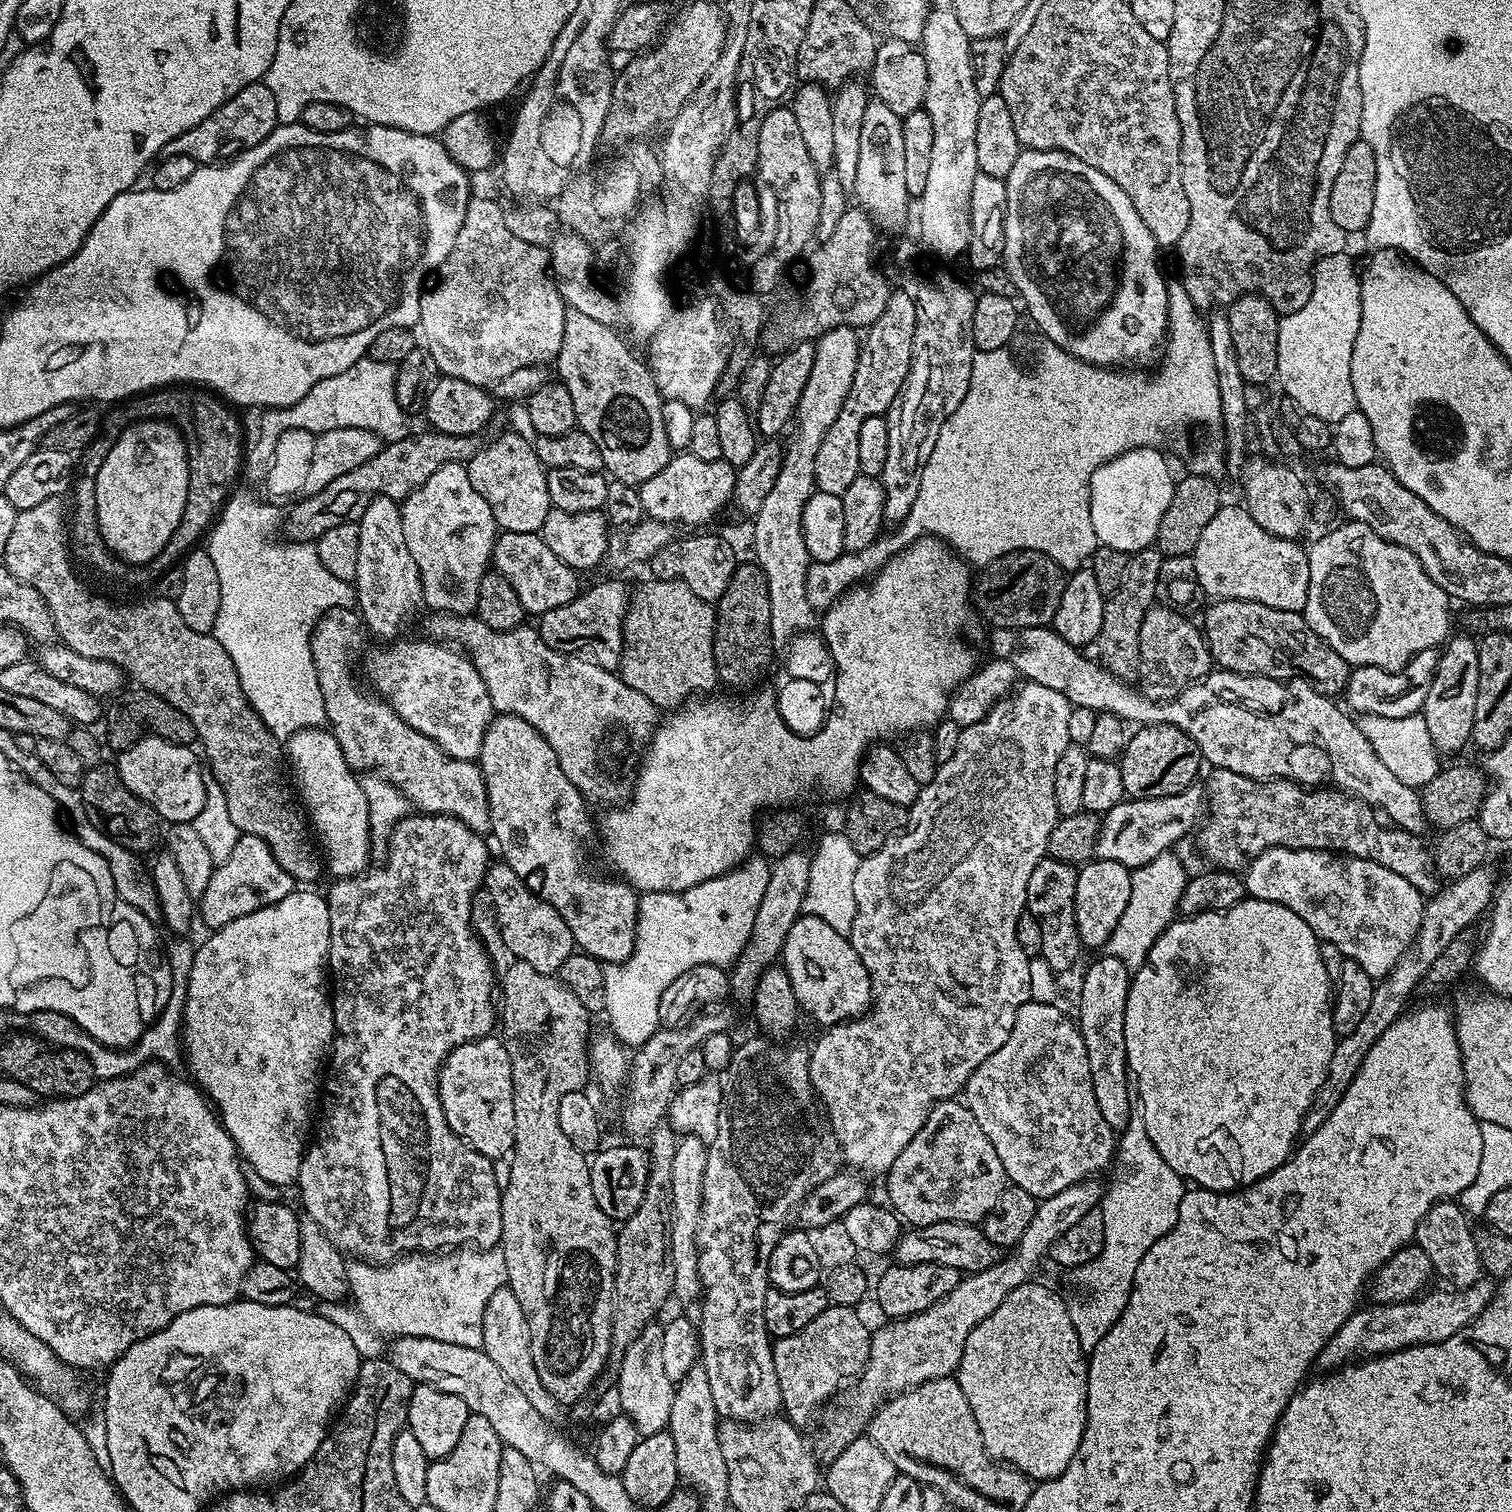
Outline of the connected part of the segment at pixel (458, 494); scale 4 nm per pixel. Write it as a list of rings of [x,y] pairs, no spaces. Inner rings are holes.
[[[447,464],[418,490],[414,490],[400,504],[402,514],[402,534],[406,537],[406,546],[418,566],[418,574],[424,583],[424,604],[432,607],[431,611],[446,616],[470,616],[478,606],[478,586],[485,572],[489,571],[492,560],[492,547],[496,544],[498,529],[496,519],[482,494],[474,490],[470,474],[464,464]]]

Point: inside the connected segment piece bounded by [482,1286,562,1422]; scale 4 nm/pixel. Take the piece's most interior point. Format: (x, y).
(505, 1333)

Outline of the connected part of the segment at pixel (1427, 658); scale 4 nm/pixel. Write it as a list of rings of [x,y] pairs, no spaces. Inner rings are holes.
[[[1431,648],[1419,652],[1406,667],[1400,668],[1397,672],[1387,672],[1369,664],[1353,667],[1349,671],[1348,684],[1342,693],[1343,703],[1360,716],[1381,716],[1382,718],[1415,716],[1423,709],[1426,694],[1430,694],[1430,682],[1434,682],[1439,661],[1440,652]]]

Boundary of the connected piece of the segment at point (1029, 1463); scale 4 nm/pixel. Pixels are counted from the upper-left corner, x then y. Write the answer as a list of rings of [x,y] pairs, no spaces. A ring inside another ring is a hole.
[[[1036,1283],[1010,1290],[1002,1306],[970,1330],[954,1379],[962,1386],[970,1410],[974,1410],[982,1442],[993,1460],[1017,1468],[1033,1482],[1043,1482],[1058,1478],[1070,1466],[1070,1458],[1078,1454],[1086,1430],[1088,1361],[1078,1342],[1074,1322],[1070,1322],[1068,1300],[1054,1289]]]

